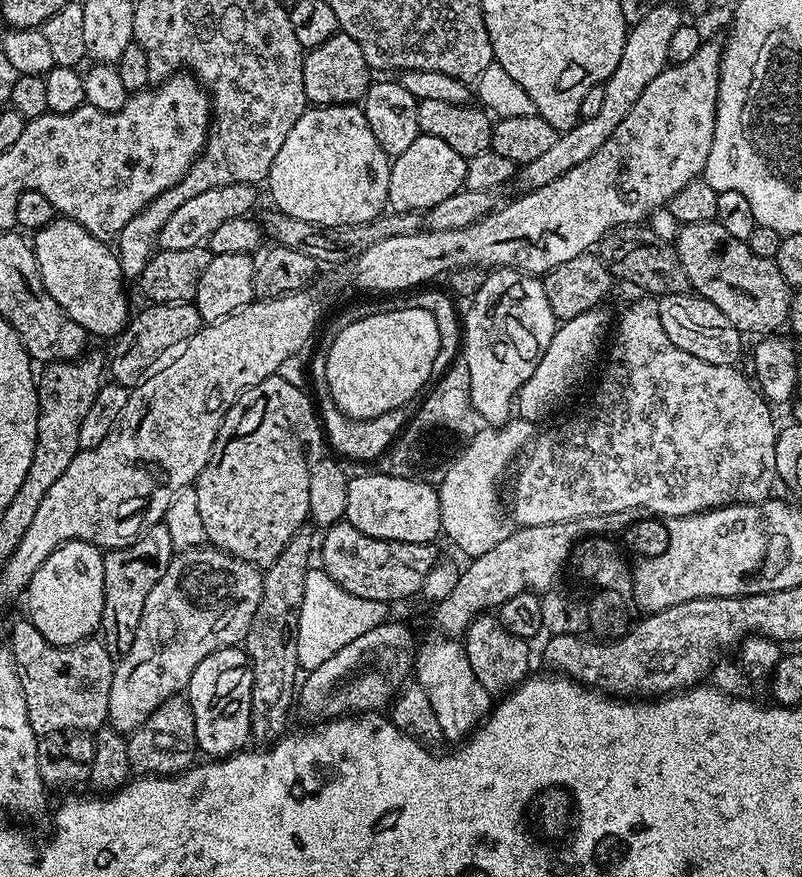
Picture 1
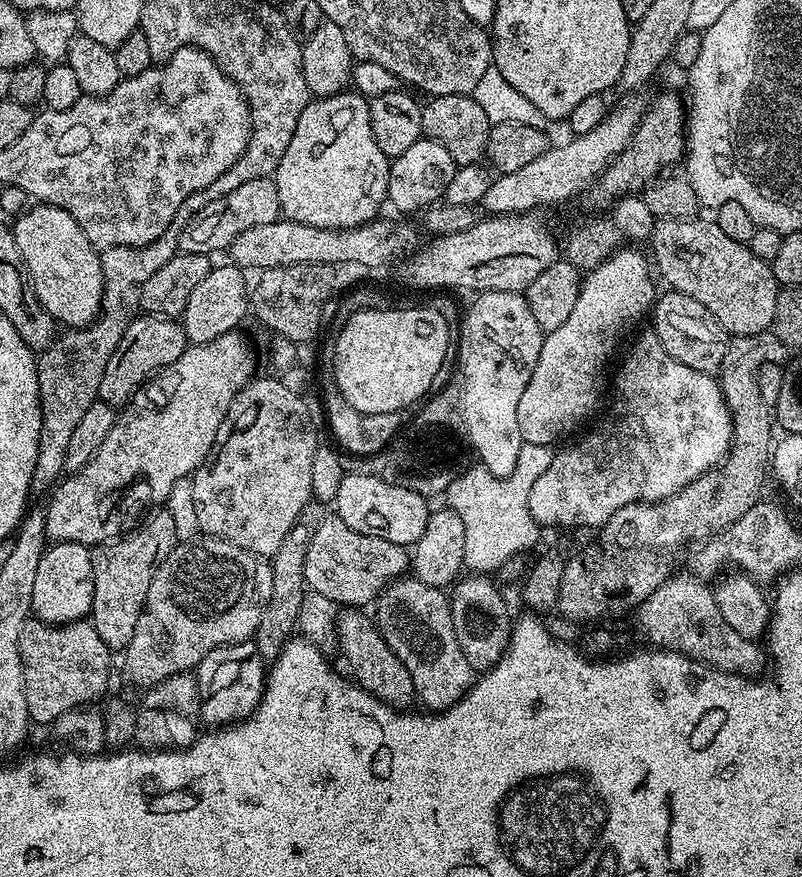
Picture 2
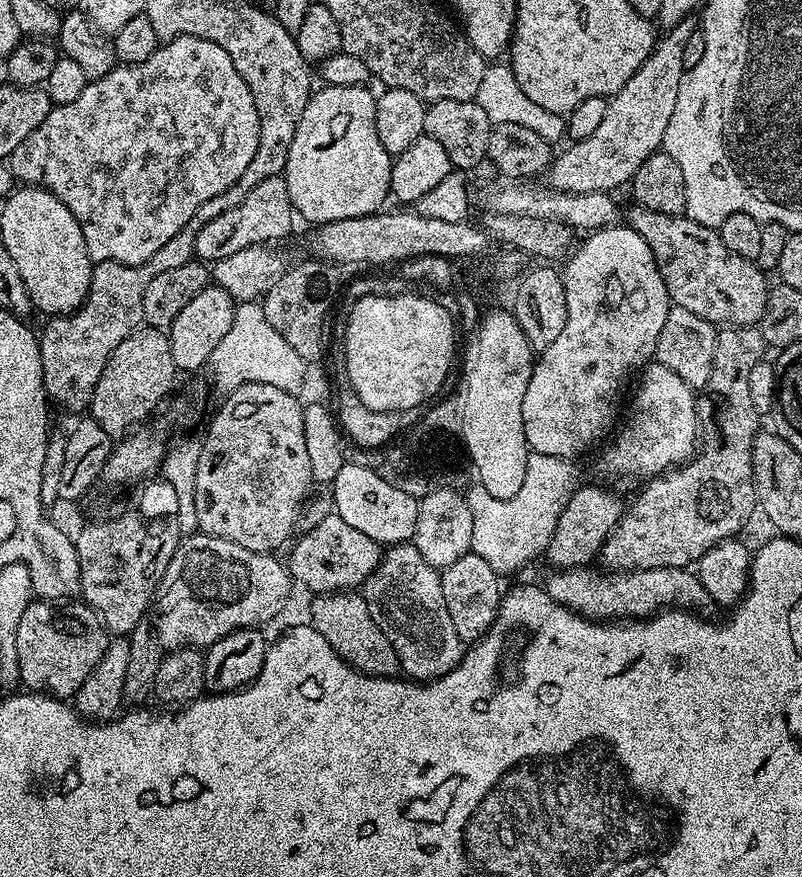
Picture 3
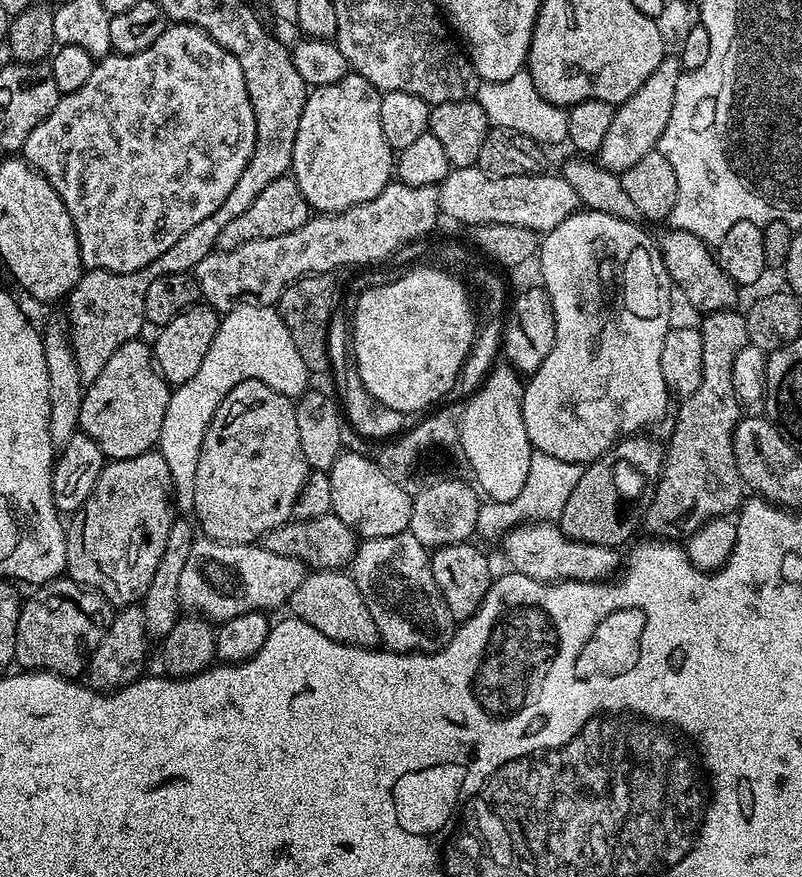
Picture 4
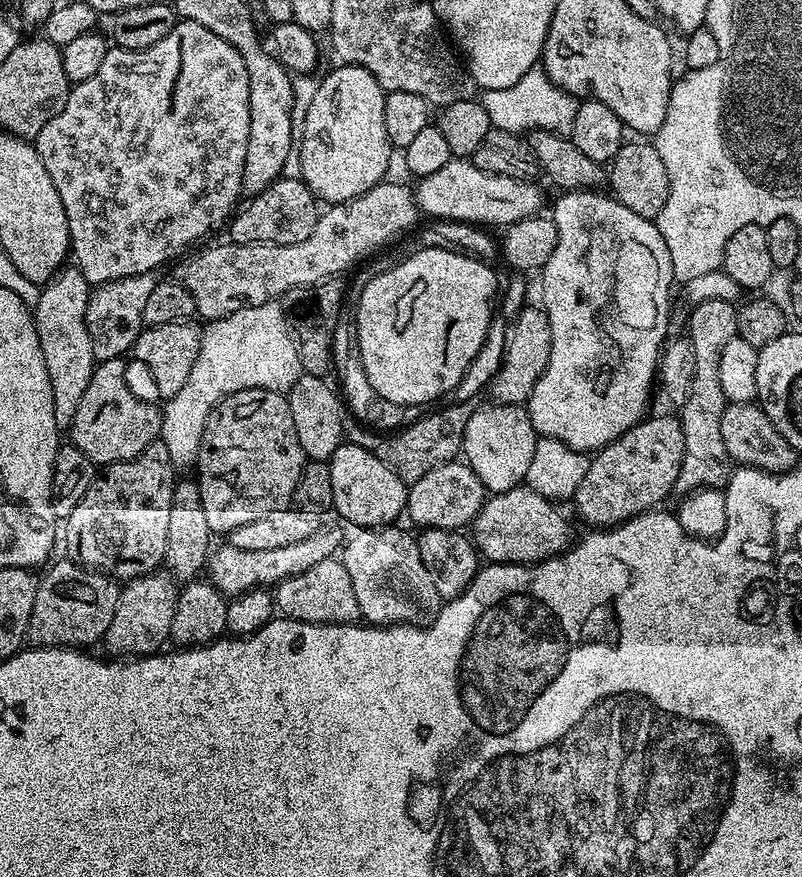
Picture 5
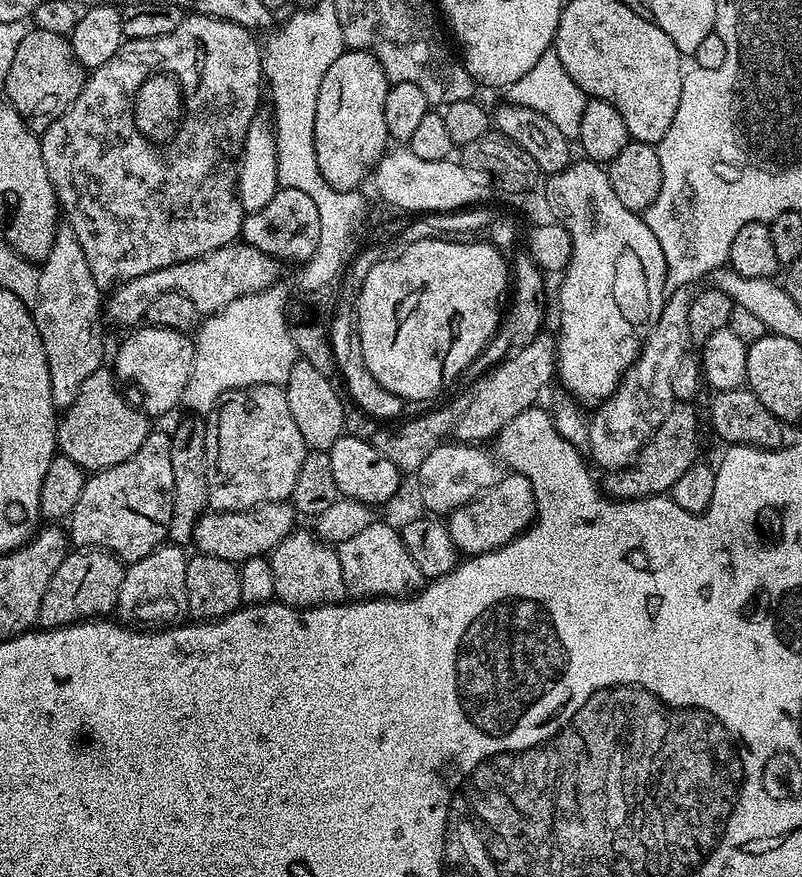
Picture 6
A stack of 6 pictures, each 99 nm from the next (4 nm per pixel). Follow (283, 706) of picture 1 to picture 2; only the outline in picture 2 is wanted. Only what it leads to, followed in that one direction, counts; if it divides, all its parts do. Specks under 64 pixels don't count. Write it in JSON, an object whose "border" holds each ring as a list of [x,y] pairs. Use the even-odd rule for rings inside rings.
{"border":[[[313,498],[302,506],[302,514],[290,526],[290,534],[282,538],[282,546],[270,558],[272,565],[272,585],[270,586],[270,602],[266,610],[262,610],[262,622],[258,622],[254,643],[256,649],[265,661],[271,662],[280,655],[289,640],[293,639],[298,628],[298,618],[300,608],[306,595],[306,585],[304,582],[304,571],[306,570],[306,550],[310,550],[310,538],[318,530],[318,526],[326,515],[325,505],[321,501]]]}

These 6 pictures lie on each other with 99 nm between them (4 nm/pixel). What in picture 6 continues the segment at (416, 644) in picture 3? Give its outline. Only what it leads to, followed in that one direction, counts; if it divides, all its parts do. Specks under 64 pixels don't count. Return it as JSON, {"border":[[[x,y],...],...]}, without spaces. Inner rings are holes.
{"border":[[[374,522],[366,526],[366,530],[354,534],[347,542],[337,548],[338,562],[342,562],[342,578],[346,582],[348,596],[352,598],[375,598],[378,596],[395,596],[407,598],[425,583],[426,577],[414,558],[410,558],[410,550],[400,538],[400,533],[388,524]]]}

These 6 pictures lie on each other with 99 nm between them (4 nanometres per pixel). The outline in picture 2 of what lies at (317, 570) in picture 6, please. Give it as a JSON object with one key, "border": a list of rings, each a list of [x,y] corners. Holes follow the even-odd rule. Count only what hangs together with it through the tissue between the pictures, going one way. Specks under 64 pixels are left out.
{"border":[[[344,610],[339,613],[335,629],[335,643],[340,643],[340,652],[352,671],[351,679],[366,689],[374,698],[386,702],[391,708],[407,709],[417,699],[414,681],[397,654],[383,640],[375,619],[364,610]]]}

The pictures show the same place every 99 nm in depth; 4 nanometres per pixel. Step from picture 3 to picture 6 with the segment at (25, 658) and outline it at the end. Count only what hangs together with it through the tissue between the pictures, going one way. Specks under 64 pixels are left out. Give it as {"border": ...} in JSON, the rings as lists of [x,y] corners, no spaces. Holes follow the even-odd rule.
{"border":[[[102,548],[69,551],[62,566],[54,570],[50,586],[46,586],[46,594],[42,594],[39,627],[61,628],[67,624],[79,624],[82,620],[95,620],[115,613],[124,570],[125,565],[120,559]]]}

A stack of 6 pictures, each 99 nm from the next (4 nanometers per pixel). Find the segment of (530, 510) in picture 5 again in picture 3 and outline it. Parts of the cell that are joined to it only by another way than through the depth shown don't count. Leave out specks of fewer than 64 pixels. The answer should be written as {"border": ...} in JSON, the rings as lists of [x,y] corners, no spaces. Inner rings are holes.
{"border":[[[585,566],[549,571],[549,576],[542,581],[542,587],[550,594],[550,598],[554,598],[554,602],[577,612],[579,616],[587,616],[593,622],[632,622],[637,618],[655,616],[665,606],[691,610],[696,614],[707,613],[704,611],[713,607],[710,594],[706,594],[695,571],[688,568],[655,568],[642,572],[613,571],[611,574],[595,572],[594,569],[595,567]]]}

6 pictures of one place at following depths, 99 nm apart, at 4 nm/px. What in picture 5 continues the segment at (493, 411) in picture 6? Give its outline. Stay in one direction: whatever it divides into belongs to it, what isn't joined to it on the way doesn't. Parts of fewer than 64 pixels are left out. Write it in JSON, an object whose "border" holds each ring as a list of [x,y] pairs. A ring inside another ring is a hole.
{"border":[[[525,306],[510,320],[508,326],[509,328],[506,328],[504,332],[503,364],[490,383],[491,399],[498,404],[524,406],[527,405],[538,378],[542,378],[542,374],[546,370],[546,362],[550,362],[550,346],[552,345],[550,318],[543,307]]]}

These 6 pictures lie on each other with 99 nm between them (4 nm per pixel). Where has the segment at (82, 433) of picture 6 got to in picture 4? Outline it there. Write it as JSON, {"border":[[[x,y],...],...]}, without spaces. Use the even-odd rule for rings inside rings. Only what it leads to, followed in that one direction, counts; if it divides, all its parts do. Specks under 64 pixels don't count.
{"border":[[[137,338],[118,346],[82,398],[79,431],[94,438],[109,461],[138,458],[138,454],[151,452],[160,443],[162,418],[166,418],[172,388],[154,363],[153,349],[142,341]]]}

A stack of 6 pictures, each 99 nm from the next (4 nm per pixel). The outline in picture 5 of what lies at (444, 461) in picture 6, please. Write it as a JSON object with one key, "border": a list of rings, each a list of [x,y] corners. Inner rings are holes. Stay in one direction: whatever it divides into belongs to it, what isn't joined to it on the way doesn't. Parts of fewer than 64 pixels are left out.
{"border":[[[459,459],[450,460],[447,464],[434,466],[409,487],[406,516],[407,519],[412,519],[420,530],[426,528],[464,530],[471,525],[485,499],[486,489],[471,466]]]}

